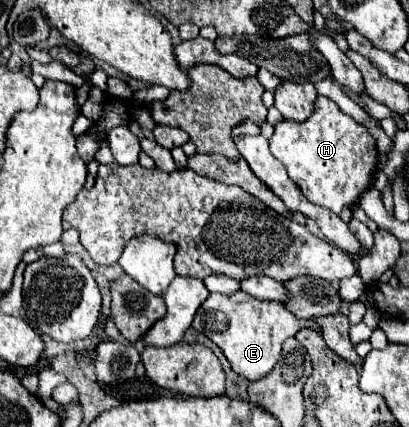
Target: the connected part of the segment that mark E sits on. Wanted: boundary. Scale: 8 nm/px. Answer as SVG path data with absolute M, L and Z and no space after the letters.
M239 291L235 295L223 295L223 293L211 293L205 303L199 307L193 325L195 331L207 335L213 343L221 347L227 361L231 363L233 371L249 381L261 379L275 367L281 355L283 341L299 331L301 321L293 317L283 303L275 301L259 301L245 291Z

